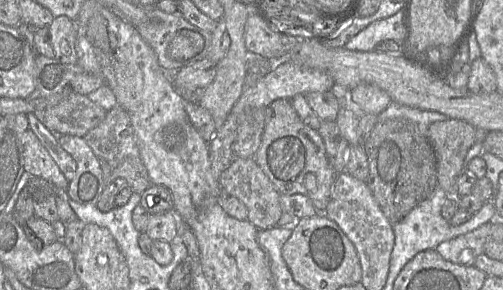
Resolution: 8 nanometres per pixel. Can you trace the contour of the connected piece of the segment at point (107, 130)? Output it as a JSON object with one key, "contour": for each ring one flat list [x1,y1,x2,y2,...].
{"contour":[[117,103,111,110,107,111,103,121,88,131,83,138,99,160,104,186,116,178,124,178,132,191,140,194,151,185,135,141,130,117,121,105]]}

